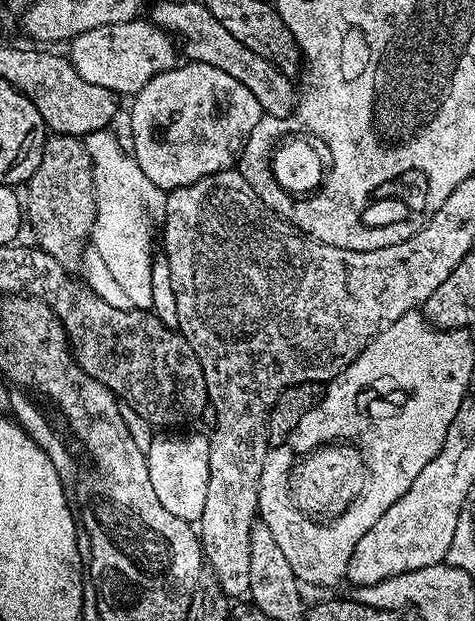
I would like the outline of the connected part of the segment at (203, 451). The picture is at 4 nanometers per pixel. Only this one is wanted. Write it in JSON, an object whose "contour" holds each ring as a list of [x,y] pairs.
{"contour":[[[169,431],[167,435],[154,434],[146,449],[149,479],[153,493],[168,512],[179,519],[198,522],[205,509],[209,477],[209,441],[206,434]]]}

